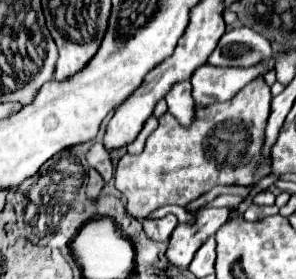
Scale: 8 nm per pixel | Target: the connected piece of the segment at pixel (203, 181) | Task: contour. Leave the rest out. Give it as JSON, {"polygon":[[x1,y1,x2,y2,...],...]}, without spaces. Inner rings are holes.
{"polygon":[[264,77,252,79,234,99,226,103,212,103,208,107,196,107,196,123,184,127,166,113,160,117,158,129,148,137,146,147,140,155,124,155,116,165,116,187,126,199,126,209,136,219,146,219,152,211,164,205,188,205,204,195,206,189,214,185,254,185,270,171,256,171,260,163,260,147,264,143,264,129,270,117,272,91]]}

